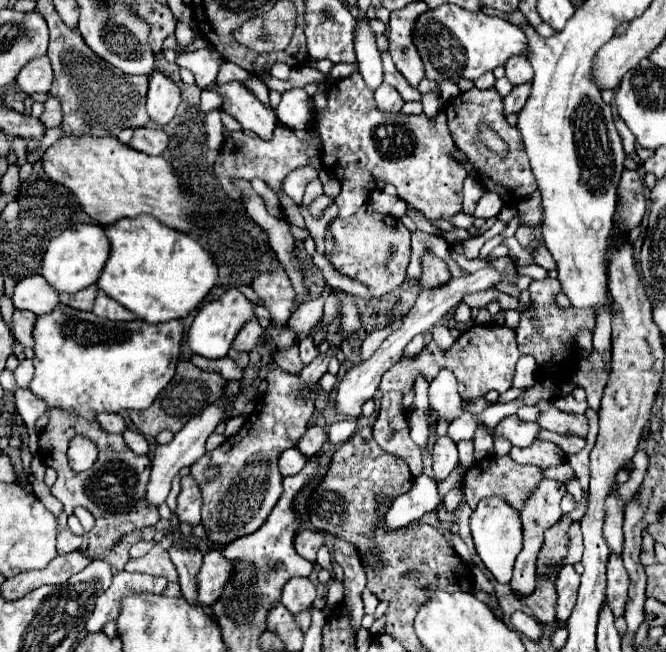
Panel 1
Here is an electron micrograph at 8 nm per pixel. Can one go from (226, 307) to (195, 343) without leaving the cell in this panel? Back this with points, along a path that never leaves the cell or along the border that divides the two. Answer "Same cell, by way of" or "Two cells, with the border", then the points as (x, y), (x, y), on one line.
Same cell, by way of (212, 327)

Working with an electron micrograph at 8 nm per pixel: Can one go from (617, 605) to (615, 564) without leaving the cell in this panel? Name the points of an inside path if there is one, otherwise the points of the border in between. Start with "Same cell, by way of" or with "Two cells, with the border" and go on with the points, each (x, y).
Same cell, by way of (623, 586)

